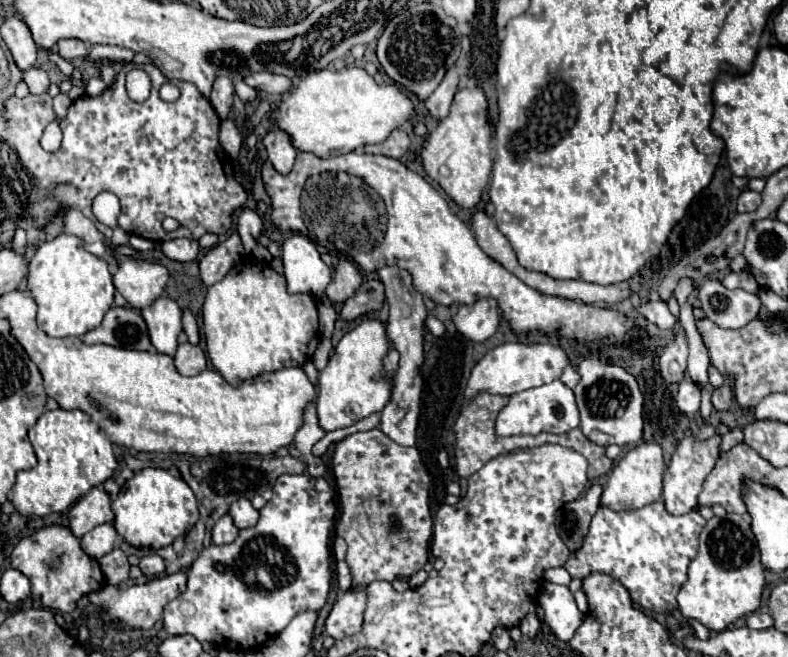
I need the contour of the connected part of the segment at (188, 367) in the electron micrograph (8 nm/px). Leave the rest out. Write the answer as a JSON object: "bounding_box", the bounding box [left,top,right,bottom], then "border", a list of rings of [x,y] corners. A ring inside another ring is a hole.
{"bounding_box":[173,342,207,376],"border":[[[189,342],[179,344],[173,360],[175,360],[175,368],[181,376],[195,376],[207,368],[207,360],[205,360],[203,350],[199,346],[189,344]]]}

